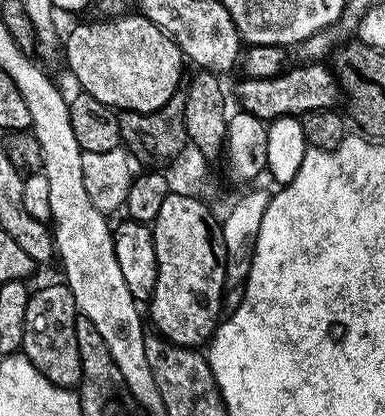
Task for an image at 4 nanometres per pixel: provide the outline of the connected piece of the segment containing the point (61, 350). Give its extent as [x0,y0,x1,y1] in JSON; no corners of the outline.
[22,282,80,389]

